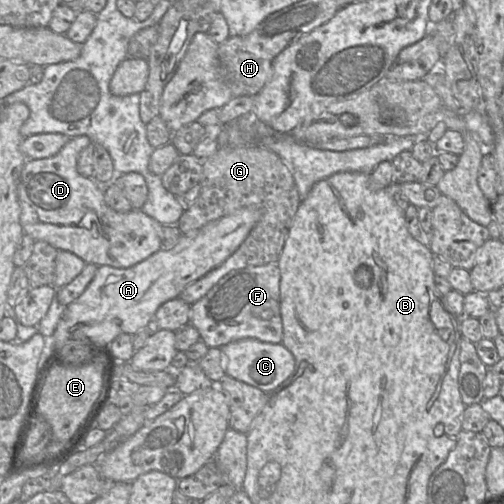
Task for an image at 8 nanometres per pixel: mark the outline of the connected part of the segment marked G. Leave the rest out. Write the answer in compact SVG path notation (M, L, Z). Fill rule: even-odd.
M254 144L220 146L214 155L202 162L202 166L199 196L184 210L177 223L182 235L197 231L212 221L248 206L258 207L261 210L261 218L232 255L183 290L179 298L189 305L205 296L222 277L234 270L277 263L300 204L298 189L290 170L281 158L269 149Z

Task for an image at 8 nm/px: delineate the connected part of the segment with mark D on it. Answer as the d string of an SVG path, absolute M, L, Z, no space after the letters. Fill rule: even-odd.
M86 136L73 137L54 156L27 160L18 183L18 200L21 207L20 223L24 234L35 241L45 241L57 250L69 251L86 264L130 268L161 249L163 225L140 209L120 213L110 208L104 199L104 186L77 171L77 160L82 150L92 143Z

